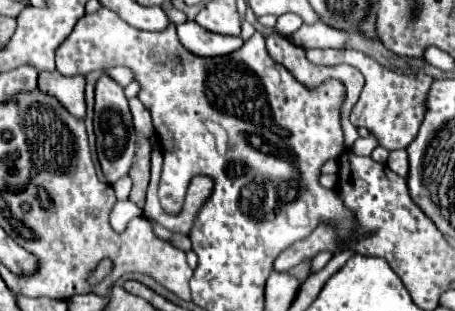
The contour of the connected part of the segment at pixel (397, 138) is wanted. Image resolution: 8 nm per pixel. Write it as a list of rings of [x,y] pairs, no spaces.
[[[333,48],[333,50],[307,50],[307,58],[313,60],[313,64],[351,64],[361,74],[365,76],[365,85],[359,102],[353,106],[351,120],[357,128],[367,128],[377,142],[387,148],[387,150],[397,150],[397,148],[407,148],[421,126],[423,118],[423,104],[425,96],[429,92],[429,86],[433,82],[431,76],[417,72],[417,74],[399,74],[395,70],[389,70],[381,66],[377,60],[371,56],[365,56],[359,50],[349,50],[349,48]]]

